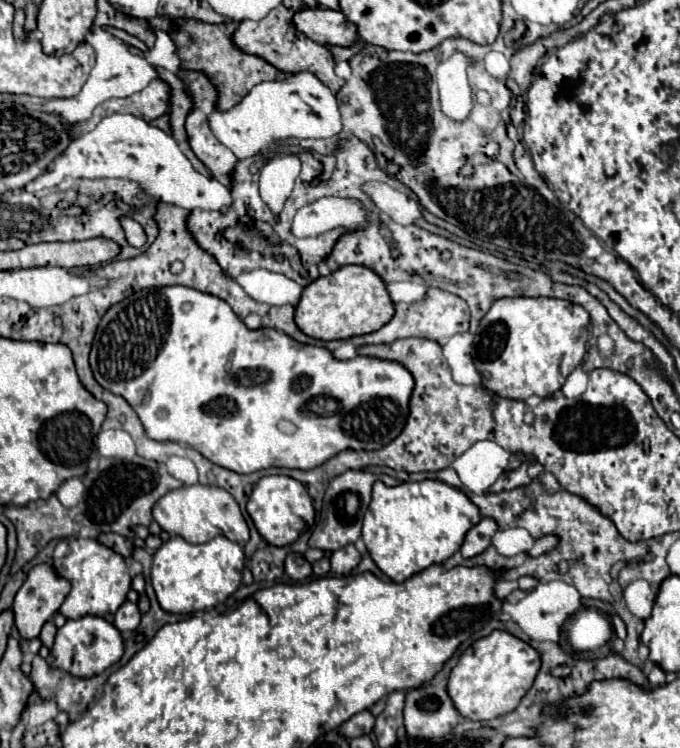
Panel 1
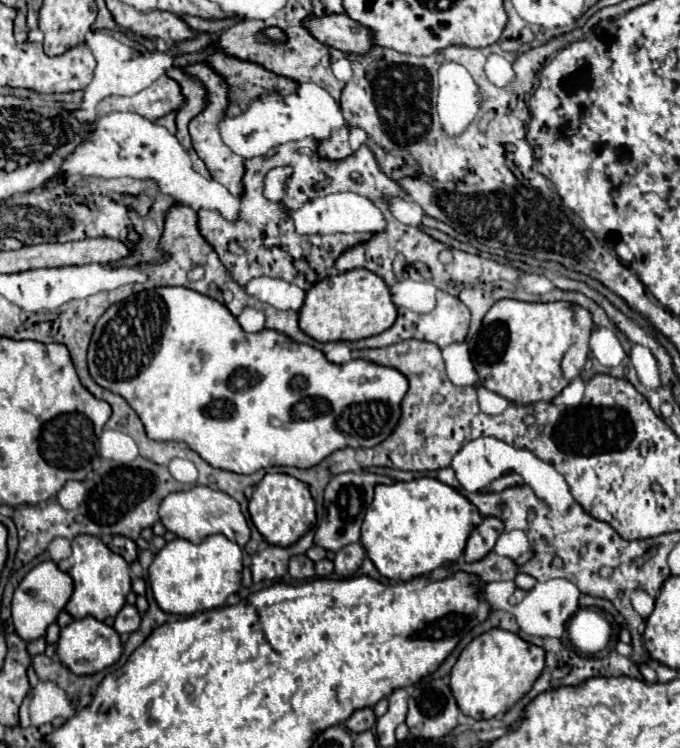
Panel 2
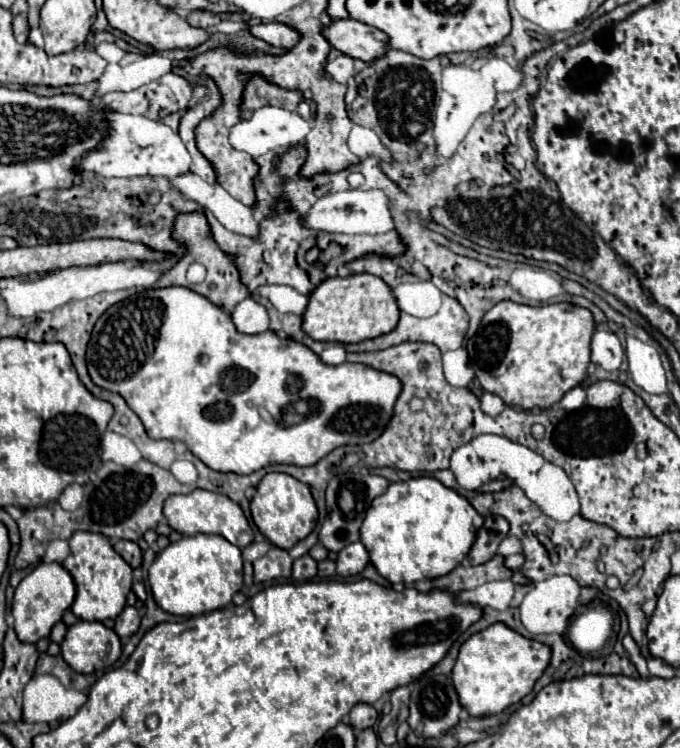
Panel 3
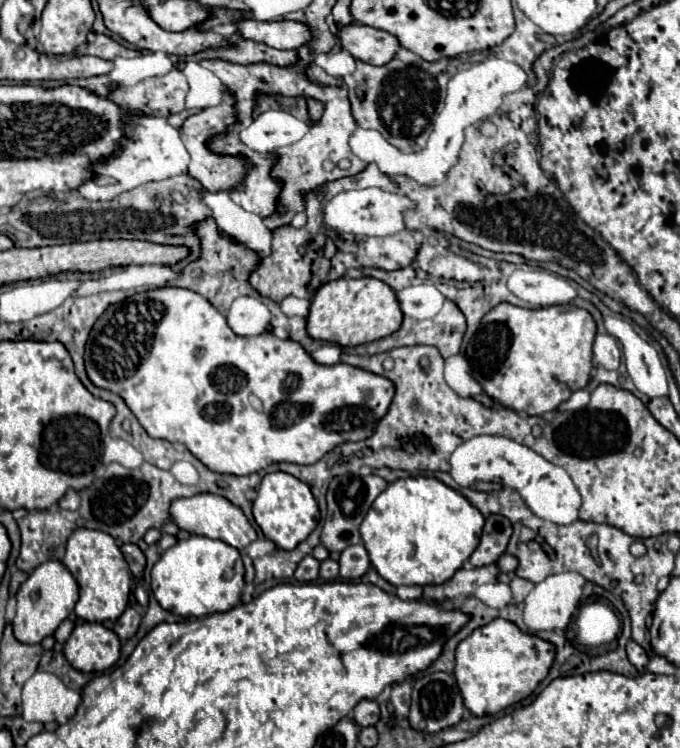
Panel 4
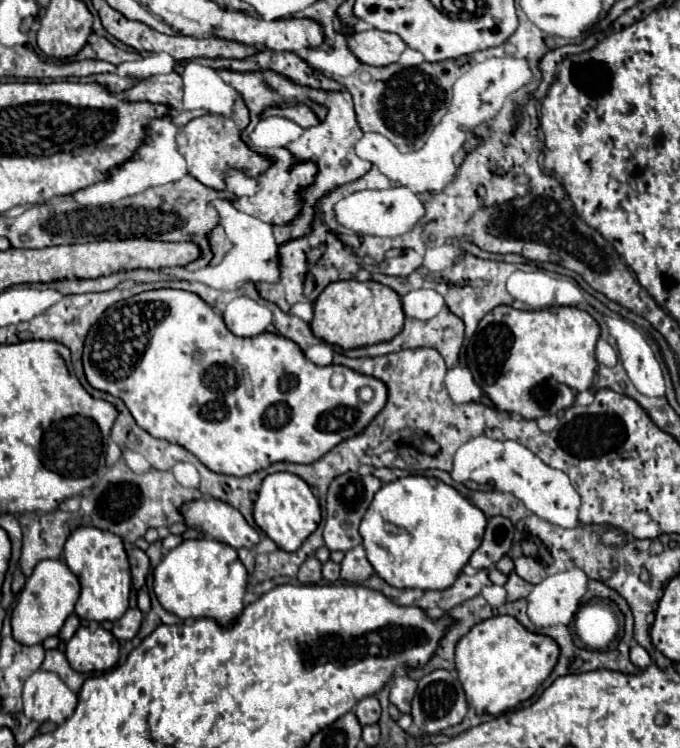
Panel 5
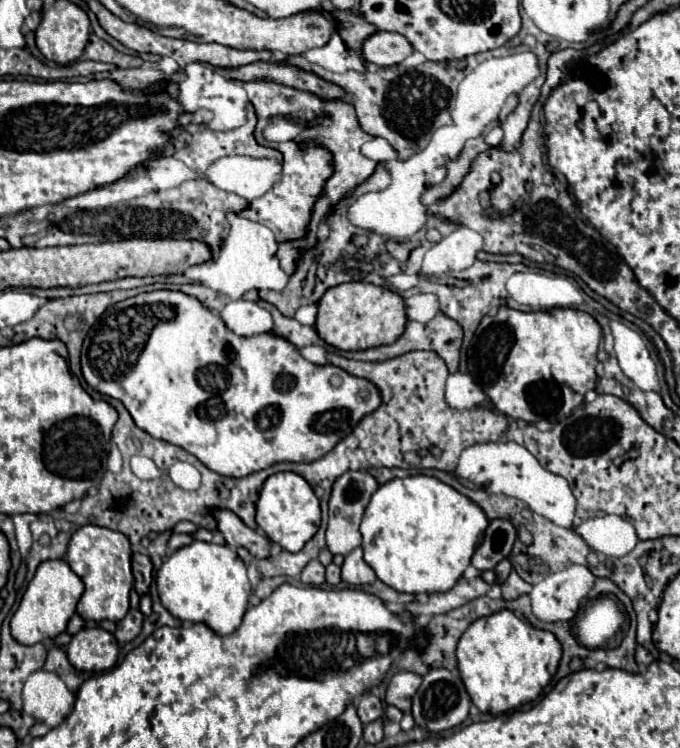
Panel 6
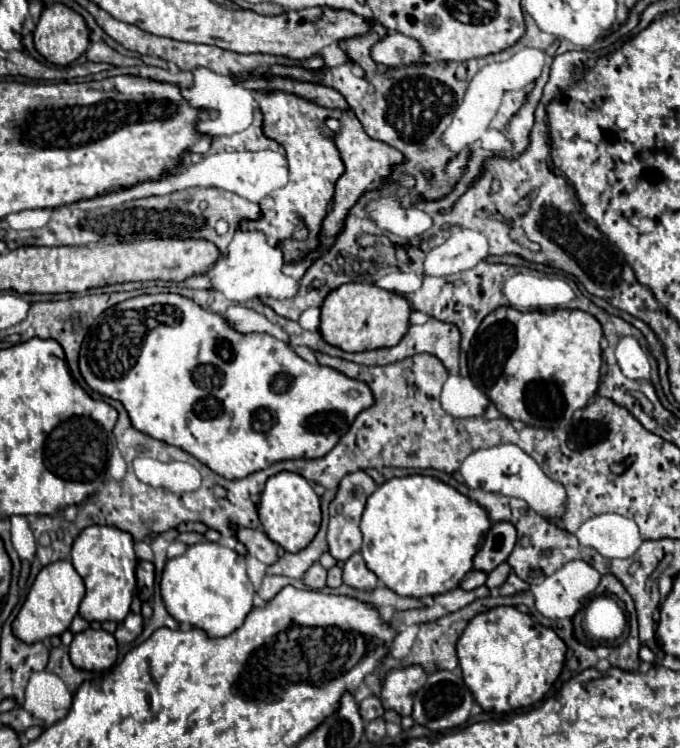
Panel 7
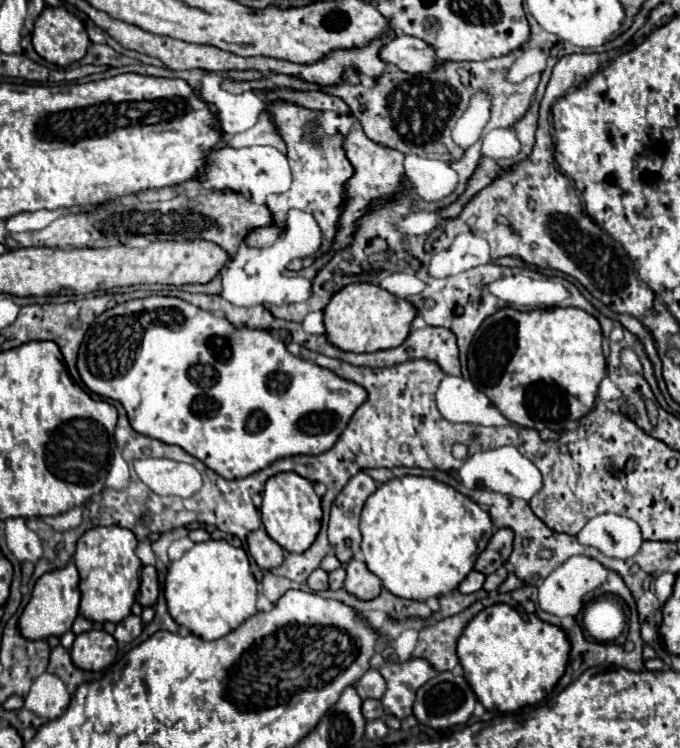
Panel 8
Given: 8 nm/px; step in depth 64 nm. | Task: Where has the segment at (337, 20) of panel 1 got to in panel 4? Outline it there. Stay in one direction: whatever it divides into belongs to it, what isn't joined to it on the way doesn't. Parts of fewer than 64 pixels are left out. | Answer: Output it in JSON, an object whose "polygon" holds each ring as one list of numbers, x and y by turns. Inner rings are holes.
{"polygon":[[344,26,340,30,340,44,348,50,356,60,362,60,372,66,384,66,396,58,400,50,400,42,396,36,370,28,370,26]]}

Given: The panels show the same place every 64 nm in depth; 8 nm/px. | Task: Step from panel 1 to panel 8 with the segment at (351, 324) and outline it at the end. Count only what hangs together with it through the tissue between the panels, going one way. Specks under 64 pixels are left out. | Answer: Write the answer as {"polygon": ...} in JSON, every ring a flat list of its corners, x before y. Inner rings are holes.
{"polygon":[[348,284,336,292,324,308,326,338,346,352,378,352,396,348,408,338,416,314,416,308,408,300,394,296,376,284]]}

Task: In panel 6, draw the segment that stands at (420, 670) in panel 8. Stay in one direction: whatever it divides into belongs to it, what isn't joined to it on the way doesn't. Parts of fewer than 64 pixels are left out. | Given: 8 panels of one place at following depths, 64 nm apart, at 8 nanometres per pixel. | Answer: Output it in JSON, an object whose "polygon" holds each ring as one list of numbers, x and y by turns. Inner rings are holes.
{"polygon":[[398,672,398,674,394,674,388,688,386,688,384,702,388,706,396,706,404,714,408,714,410,706,412,706,412,696,420,688,420,680,422,680,422,676,416,676,416,672]]}

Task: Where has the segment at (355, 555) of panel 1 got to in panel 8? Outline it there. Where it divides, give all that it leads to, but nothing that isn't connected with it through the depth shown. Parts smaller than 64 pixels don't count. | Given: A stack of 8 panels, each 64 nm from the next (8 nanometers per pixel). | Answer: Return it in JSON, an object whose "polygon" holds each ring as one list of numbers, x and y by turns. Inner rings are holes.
{"polygon":[[352,558,346,566,346,580,344,580,344,590,360,600,374,600,376,596,380,596,382,584,380,578,374,576,372,572,368,572,366,564,362,560]]}

